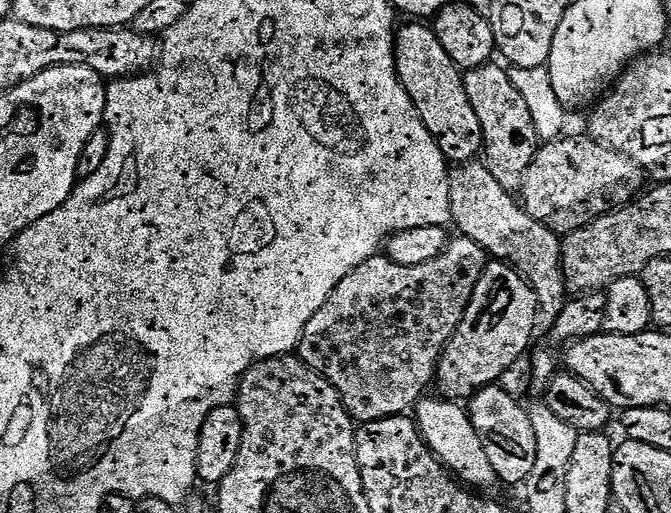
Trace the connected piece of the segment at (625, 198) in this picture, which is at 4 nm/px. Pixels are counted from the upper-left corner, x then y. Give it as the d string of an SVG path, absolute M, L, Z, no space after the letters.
M587 135L549 140L524 175L522 207L552 232L569 234L609 212L631 204L645 191L646 173L638 162Z

